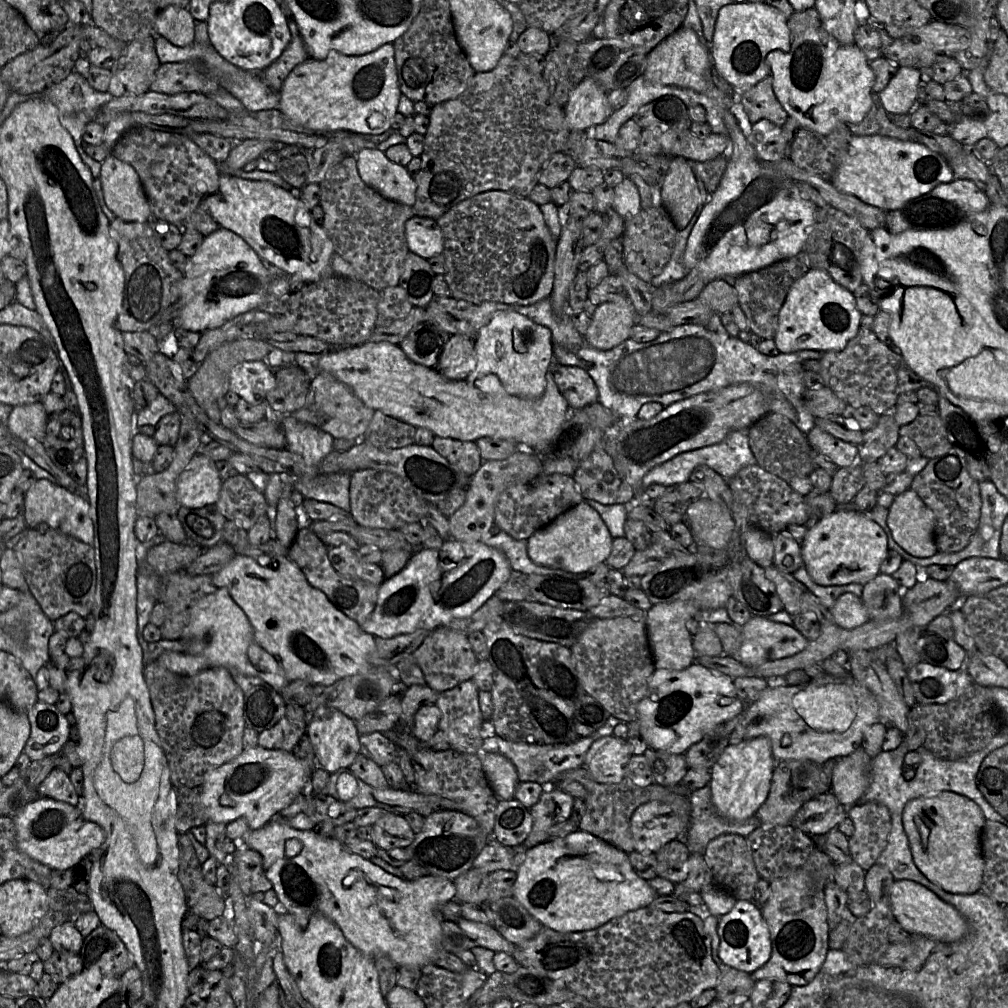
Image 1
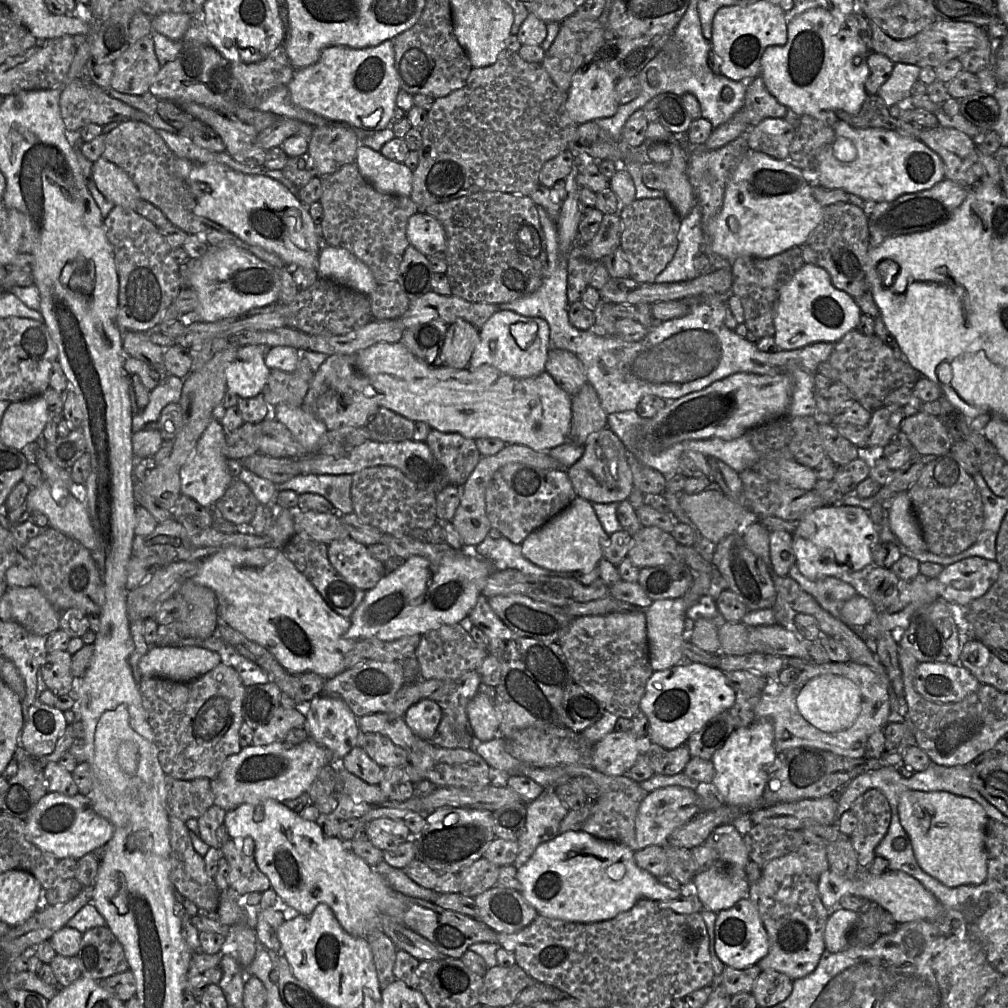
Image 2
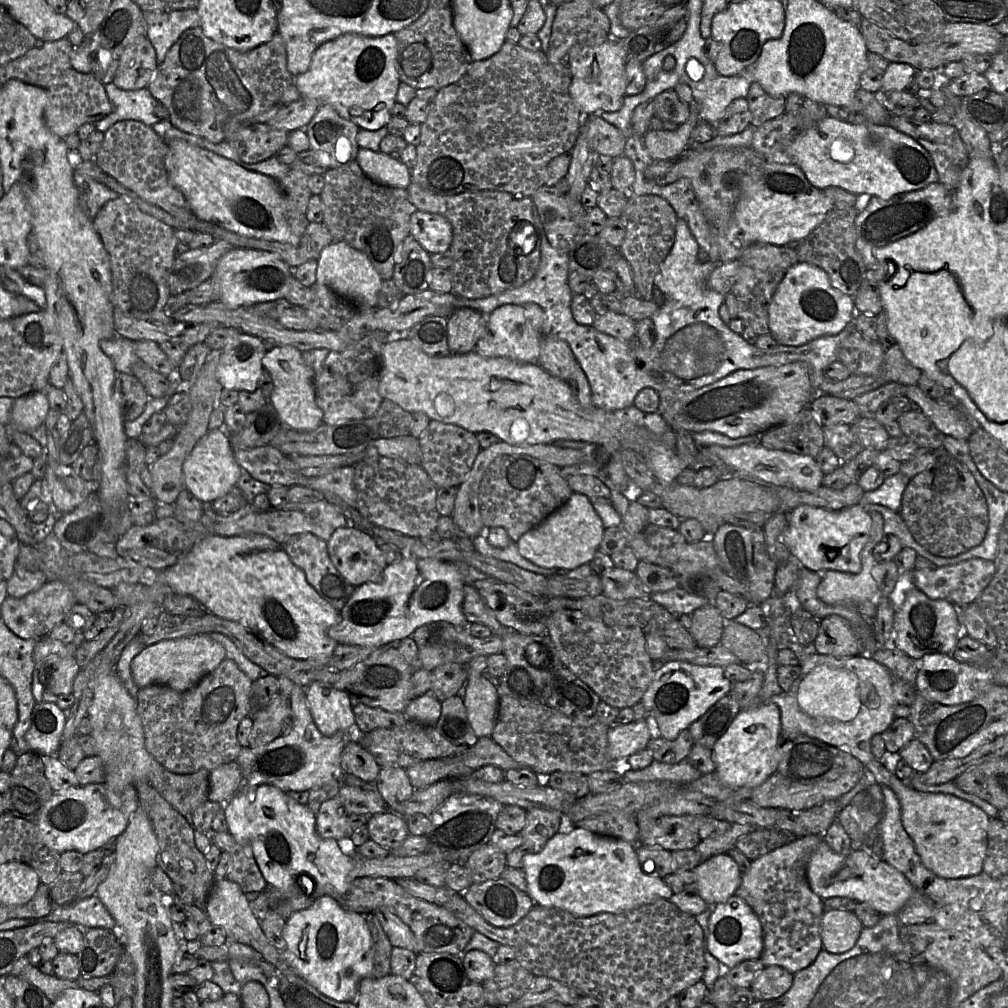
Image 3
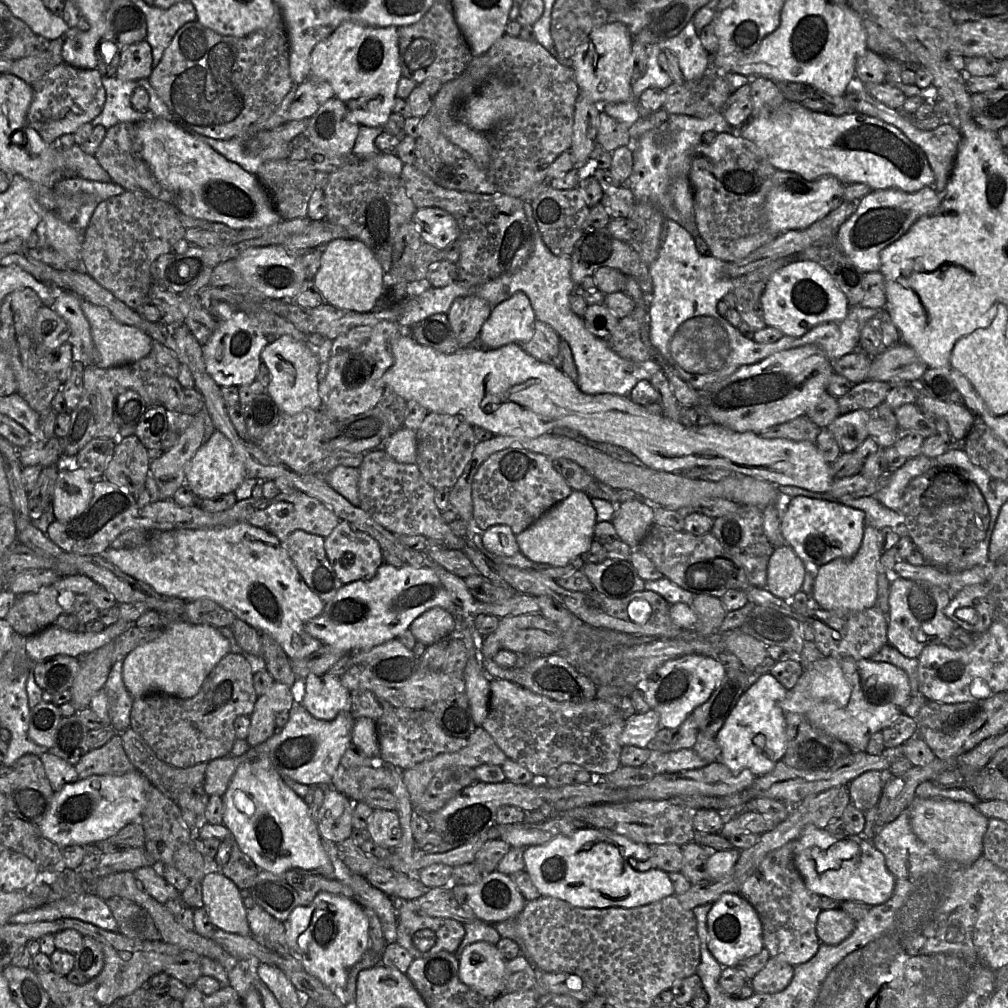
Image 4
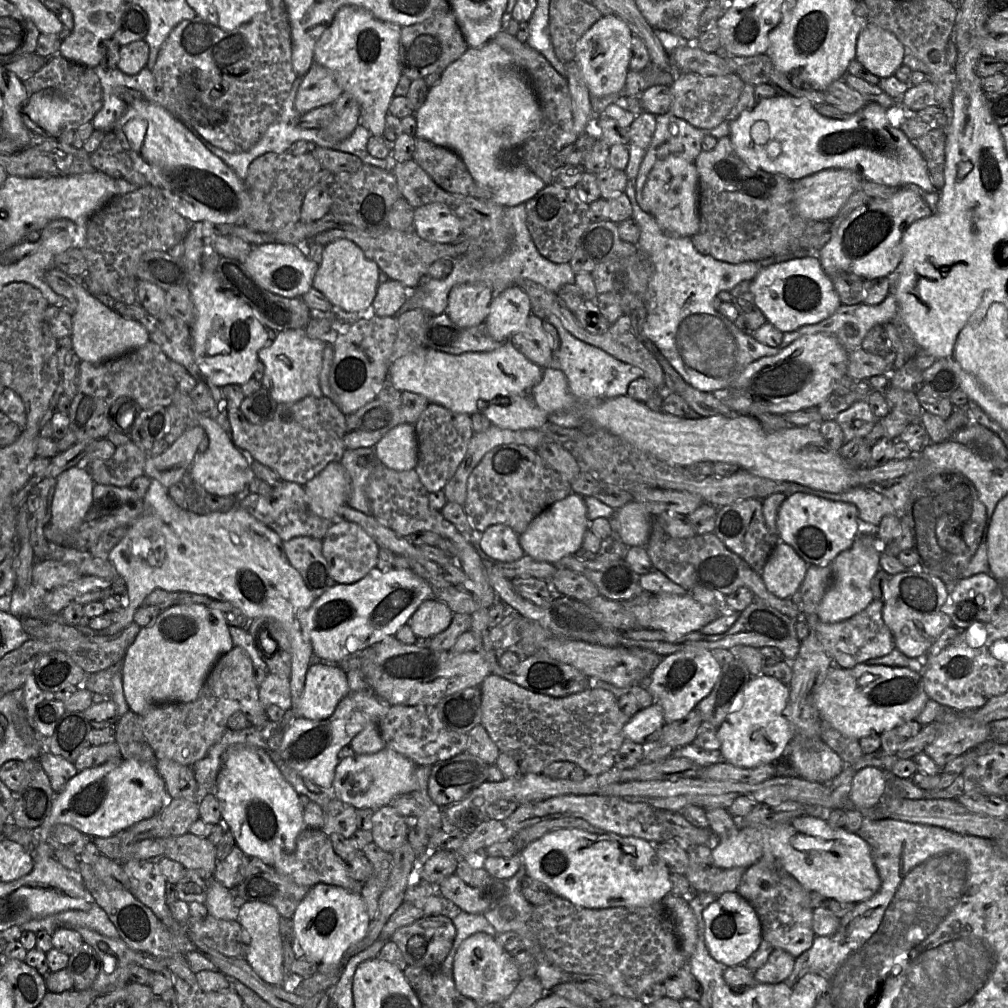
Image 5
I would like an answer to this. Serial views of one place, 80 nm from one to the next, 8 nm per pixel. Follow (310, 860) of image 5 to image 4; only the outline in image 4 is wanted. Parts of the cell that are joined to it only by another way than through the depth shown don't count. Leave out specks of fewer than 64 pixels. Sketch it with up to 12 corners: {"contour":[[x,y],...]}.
{"contour":[[322,839],[334,879],[350,887],[362,907],[374,910],[387,943],[396,943],[394,899],[351,871],[336,844]]}

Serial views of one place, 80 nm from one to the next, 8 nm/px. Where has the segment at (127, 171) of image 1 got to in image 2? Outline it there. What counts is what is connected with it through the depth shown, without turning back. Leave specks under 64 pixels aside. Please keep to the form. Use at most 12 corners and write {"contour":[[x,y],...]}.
{"contour":[[103,157],[91,178],[105,198],[135,209],[141,199],[130,176]]}

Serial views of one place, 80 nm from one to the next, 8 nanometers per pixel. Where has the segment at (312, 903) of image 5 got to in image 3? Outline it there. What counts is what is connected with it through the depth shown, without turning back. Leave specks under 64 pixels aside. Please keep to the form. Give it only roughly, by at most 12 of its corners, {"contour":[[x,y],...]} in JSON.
{"contour":[[321,896],[282,934],[293,970],[354,1002],[373,977],[364,915]]}

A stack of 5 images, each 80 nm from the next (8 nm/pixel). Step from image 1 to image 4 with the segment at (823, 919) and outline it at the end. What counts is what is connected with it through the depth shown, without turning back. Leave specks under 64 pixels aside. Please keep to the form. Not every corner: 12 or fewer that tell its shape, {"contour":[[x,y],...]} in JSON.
{"contour":[[768,853],[740,887],[770,957],[793,967],[821,944],[820,896],[794,863]]}

